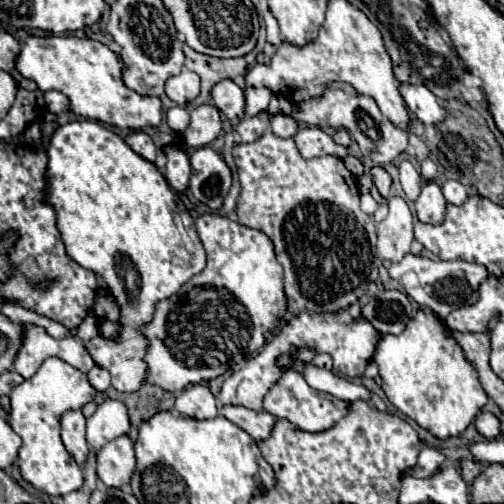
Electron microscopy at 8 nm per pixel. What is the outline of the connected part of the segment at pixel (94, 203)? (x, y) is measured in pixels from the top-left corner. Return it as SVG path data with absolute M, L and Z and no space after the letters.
M75 120L57 126L47 144L47 158L47 192L43 200L53 206L57 214L57 230L61 232L67 256L79 266L99 274L121 306L121 340L115 342L97 336L85 346L95 364L109 370L111 384L119 392L135 392L147 376L147 364L143 362L147 338L141 334L139 326L153 318L159 300L173 296L193 274L205 268L205 250L195 222L157 166L135 154L123 138L95 120Z

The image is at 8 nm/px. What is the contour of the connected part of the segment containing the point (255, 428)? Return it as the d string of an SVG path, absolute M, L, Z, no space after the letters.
M219 406L219 414L243 428L253 440L267 438L275 424L275 418L271 414L247 410L245 406Z

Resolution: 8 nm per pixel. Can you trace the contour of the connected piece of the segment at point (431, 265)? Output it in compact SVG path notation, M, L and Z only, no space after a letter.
M407 254L401 262L393 264L389 268L389 274L405 288L407 296L411 296L421 306L429 306L439 318L445 318L451 310L457 310L459 306L471 306L471 302L477 302L483 278L491 276L485 266L479 266L475 262L465 262L465 260L443 262L415 254Z

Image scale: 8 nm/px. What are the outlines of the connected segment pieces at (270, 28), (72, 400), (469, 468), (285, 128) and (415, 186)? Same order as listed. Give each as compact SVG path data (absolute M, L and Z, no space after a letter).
M267 10L265 12L265 24L267 24L267 40L271 44L281 44L281 36L279 36L279 26L277 20L273 18L273 14Z
M47 358L29 380L23 380L11 392L9 424L23 438L17 464L23 478L31 482L37 490L47 492L51 496L65 496L83 486L81 466L61 444L59 420L63 412L79 410L85 402L91 402L93 398L95 388L89 384L89 378L81 370L75 370L71 364L63 362L61 358Z
M461 458L461 460L459 460L459 472L461 472L463 480L471 486L473 480L481 474L481 464L475 462L475 460L465 460L465 458Z
M275 114L271 118L271 132L279 138L293 138L295 132L299 130L297 122L291 116L283 116L283 114Z
M403 160L399 164L399 174L401 174L401 186L407 194L407 198L415 200L419 196L419 190L421 190L421 174L417 172L415 164L411 160Z

